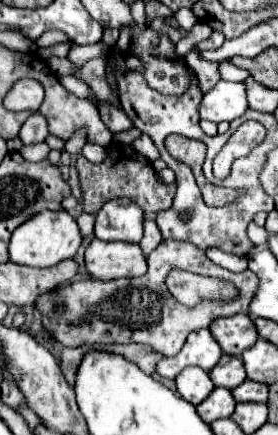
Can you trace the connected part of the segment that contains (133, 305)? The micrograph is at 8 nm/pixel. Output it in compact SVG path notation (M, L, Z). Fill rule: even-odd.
M175 239L161 241L161 245L147 255L147 263L149 271L137 279L81 279L41 295L35 301L35 307L41 313L43 329L65 347L81 347L91 343L143 343L165 357L173 357L181 351L191 331L209 327L217 317L249 313L249 303L257 291L257 275L249 269L243 273L231 273L209 261L195 245ZM171 269L185 269L207 277L225 279L237 287L239 295L231 299L227 307L185 307L175 301L165 287L165 277Z

